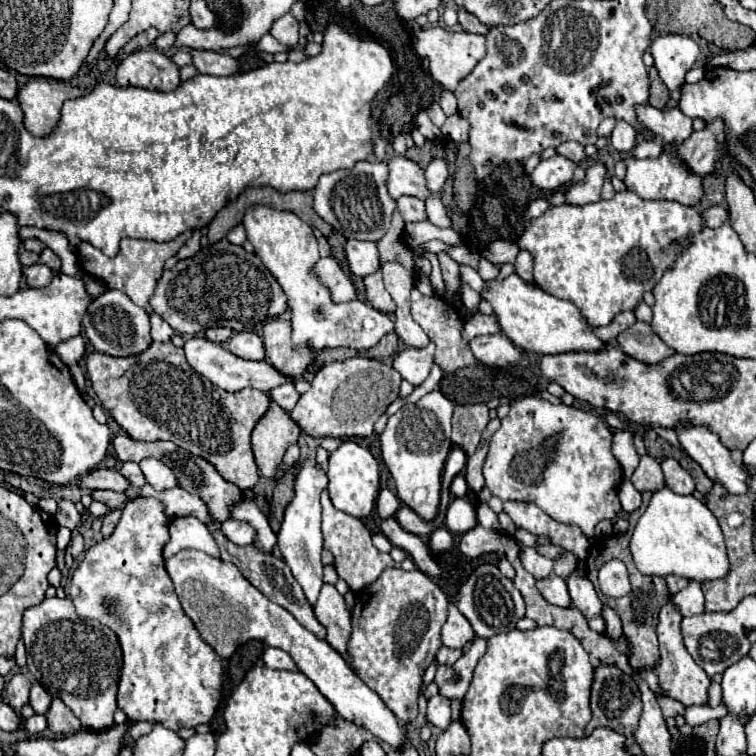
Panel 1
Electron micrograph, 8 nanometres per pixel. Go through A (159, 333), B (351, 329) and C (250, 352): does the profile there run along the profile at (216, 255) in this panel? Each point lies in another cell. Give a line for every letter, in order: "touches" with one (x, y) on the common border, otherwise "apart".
A: touches (165, 321)
B: touches (275, 279)
C: touches (242, 331)

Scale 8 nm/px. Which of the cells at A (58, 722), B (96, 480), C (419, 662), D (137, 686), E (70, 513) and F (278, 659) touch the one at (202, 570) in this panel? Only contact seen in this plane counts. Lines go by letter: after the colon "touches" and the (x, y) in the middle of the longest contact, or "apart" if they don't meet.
A: apart
B: apart
C: touches (376, 692)
D: touches (188, 615)
E: apart
F: touches (287, 653)

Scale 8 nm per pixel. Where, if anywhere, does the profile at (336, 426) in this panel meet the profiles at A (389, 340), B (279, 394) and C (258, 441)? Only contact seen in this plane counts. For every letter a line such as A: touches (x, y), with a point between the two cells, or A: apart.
A: touches (376, 358)
B: touches (295, 404)
C: touches (294, 421)

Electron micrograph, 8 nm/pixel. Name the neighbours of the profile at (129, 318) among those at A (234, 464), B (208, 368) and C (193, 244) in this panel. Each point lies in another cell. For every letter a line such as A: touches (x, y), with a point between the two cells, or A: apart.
A: touches (124, 356)
B: apart
C: apart

